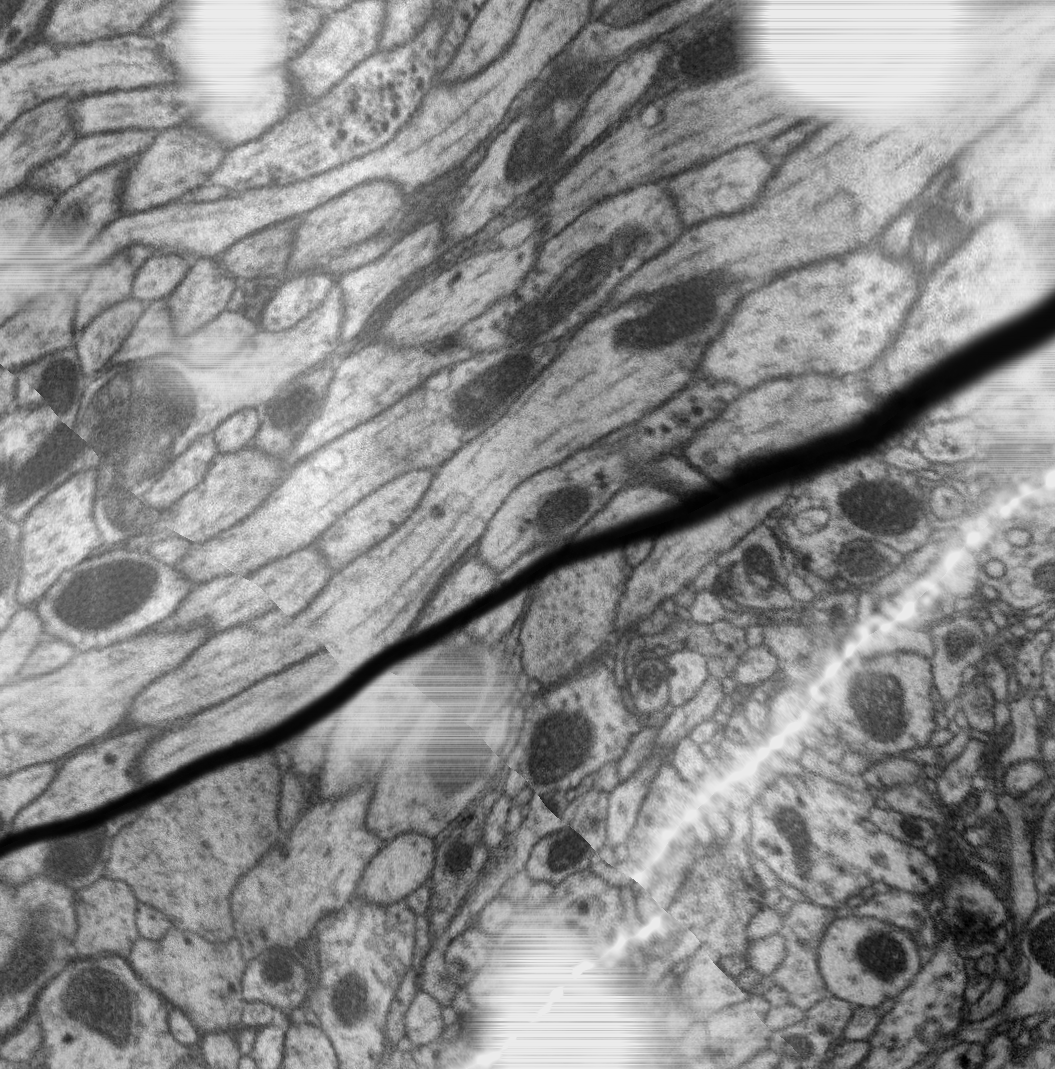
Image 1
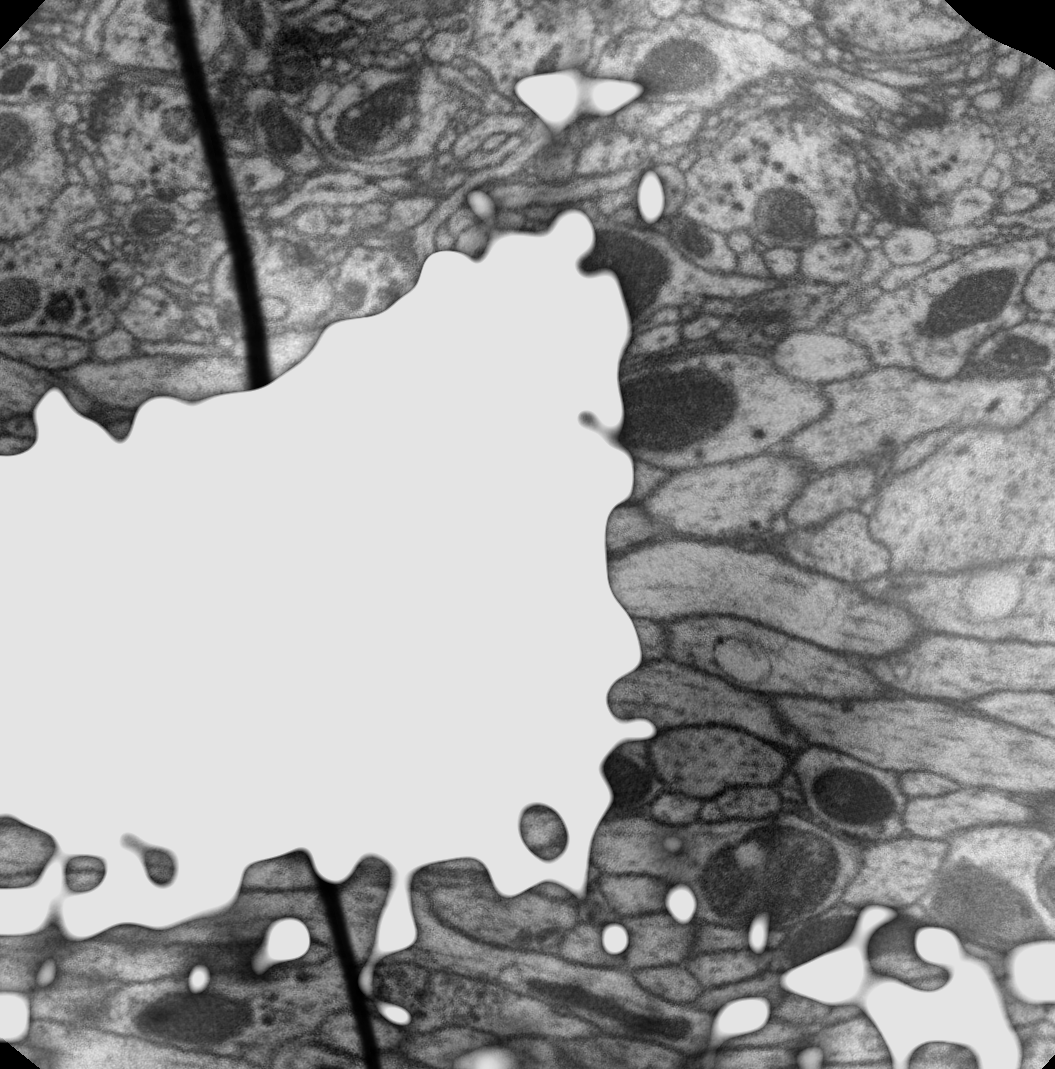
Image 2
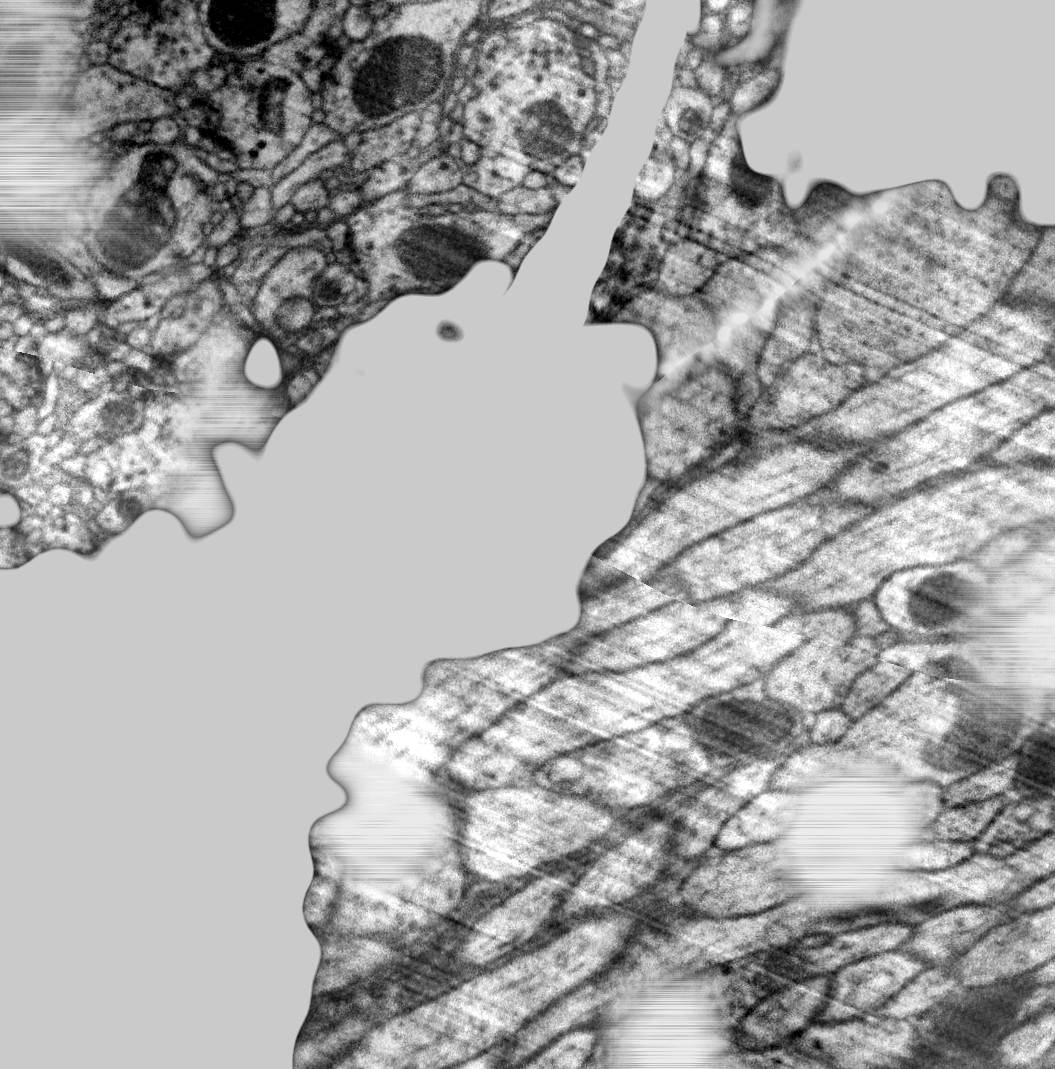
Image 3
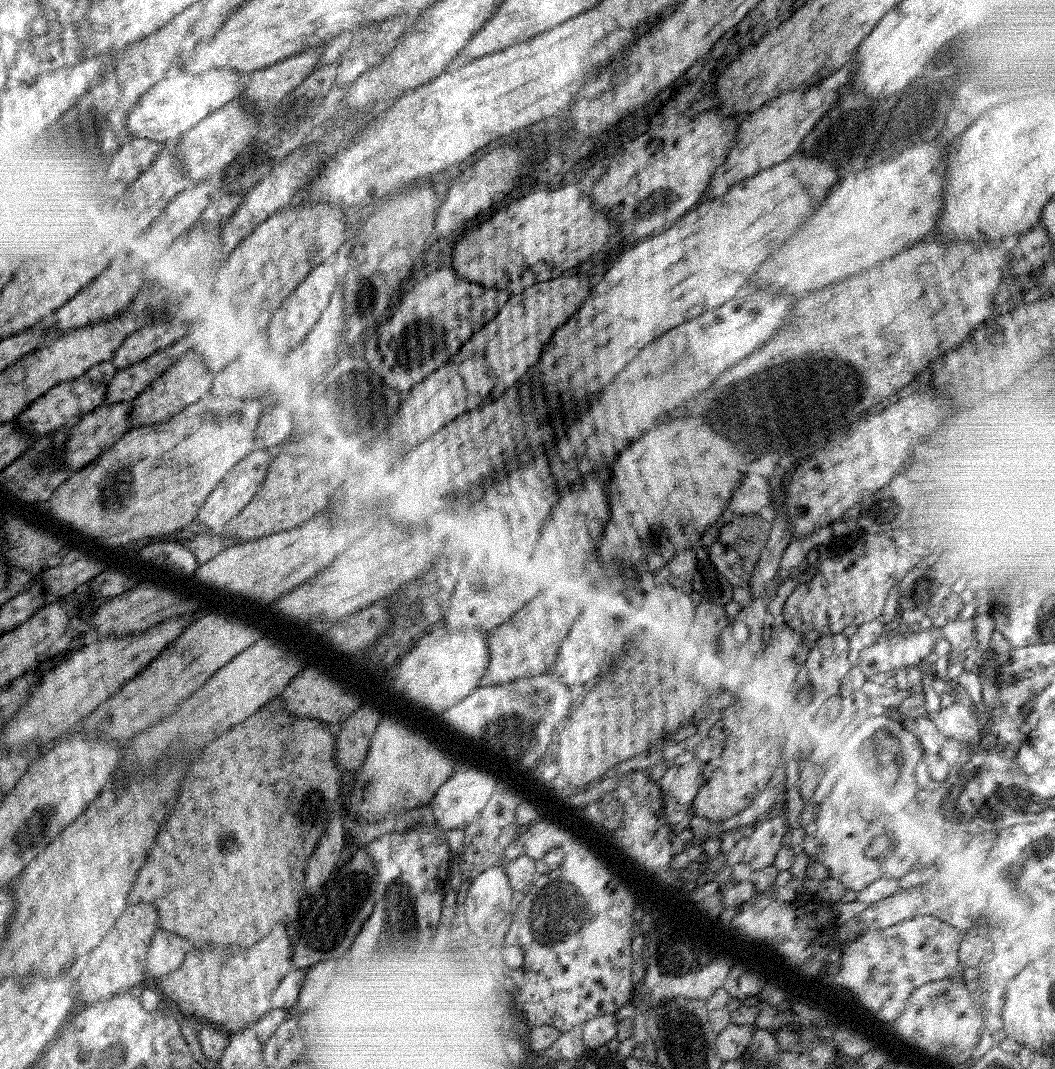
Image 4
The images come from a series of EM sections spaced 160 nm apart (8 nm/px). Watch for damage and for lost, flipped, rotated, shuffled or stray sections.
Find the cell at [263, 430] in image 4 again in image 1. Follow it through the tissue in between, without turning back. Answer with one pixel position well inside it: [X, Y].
[241, 430]

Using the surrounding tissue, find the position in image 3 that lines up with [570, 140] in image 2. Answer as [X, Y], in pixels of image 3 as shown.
[328, 176]

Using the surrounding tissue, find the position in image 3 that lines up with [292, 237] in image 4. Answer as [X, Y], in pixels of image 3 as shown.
[754, 884]

